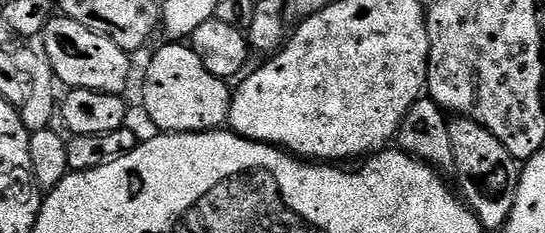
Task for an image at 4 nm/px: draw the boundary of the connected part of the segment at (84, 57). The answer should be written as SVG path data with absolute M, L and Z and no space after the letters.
M53 16L44 29L43 42L43 57L55 81L60 81L64 88L93 90L103 94L125 93L124 89L132 78L132 62L128 59L131 57L129 51L118 48L114 40L109 40L107 36L98 36L98 32L90 32L90 28L78 24L78 20Z

